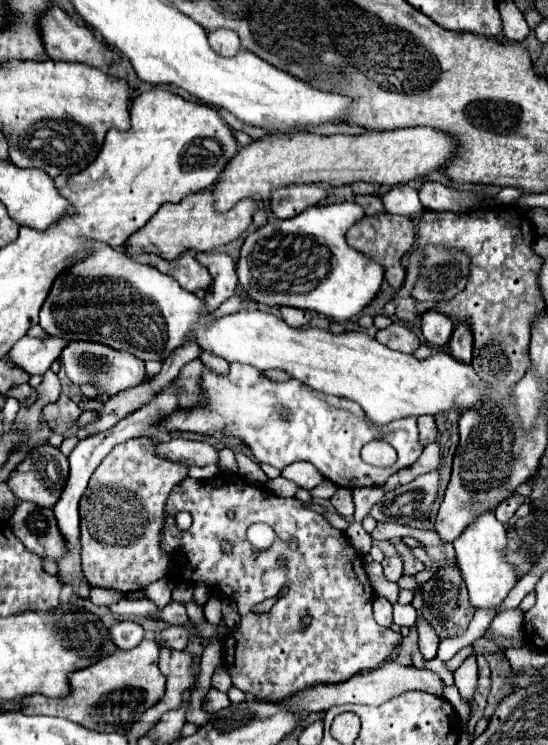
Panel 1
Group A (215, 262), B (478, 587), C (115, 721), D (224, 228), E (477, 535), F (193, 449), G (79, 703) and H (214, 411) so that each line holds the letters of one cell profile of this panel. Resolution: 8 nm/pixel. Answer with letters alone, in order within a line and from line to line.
A
B E
C G
D
F
H

